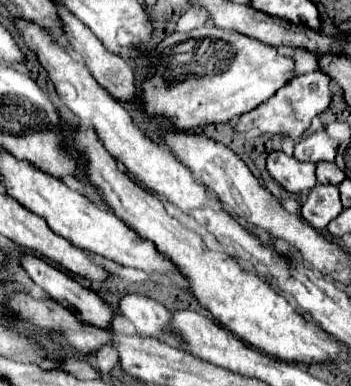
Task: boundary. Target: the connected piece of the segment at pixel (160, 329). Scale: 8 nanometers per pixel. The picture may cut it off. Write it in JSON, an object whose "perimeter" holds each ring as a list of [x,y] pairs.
{"perimeter":[[[128,293],[120,299],[118,307],[120,307],[120,313],[134,323],[140,335],[148,335],[148,337],[170,335],[168,331],[170,313],[158,301],[140,293]]]}

